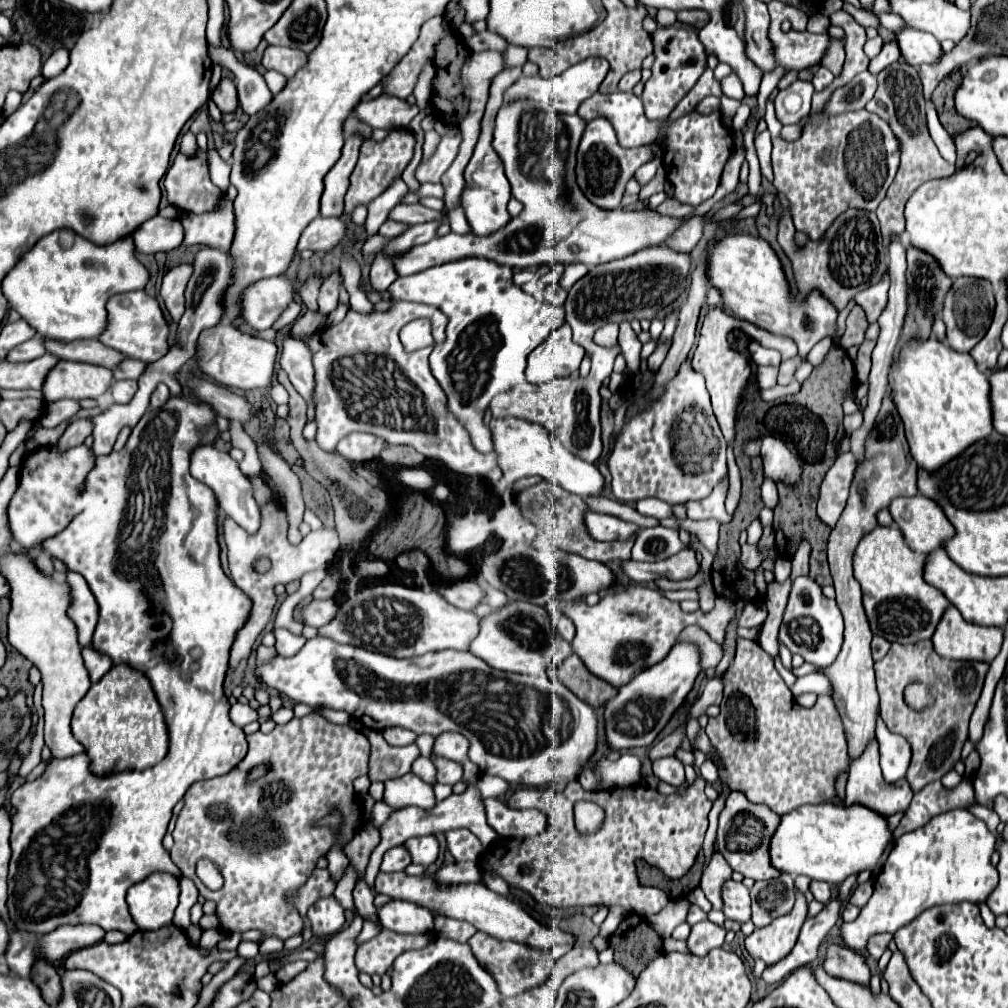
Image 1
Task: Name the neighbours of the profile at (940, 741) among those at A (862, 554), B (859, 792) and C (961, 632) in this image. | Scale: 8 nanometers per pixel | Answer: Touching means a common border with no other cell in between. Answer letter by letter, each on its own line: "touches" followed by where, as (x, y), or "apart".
A: touches (910, 643)
B: touches (909, 784)
C: touches (955, 659)

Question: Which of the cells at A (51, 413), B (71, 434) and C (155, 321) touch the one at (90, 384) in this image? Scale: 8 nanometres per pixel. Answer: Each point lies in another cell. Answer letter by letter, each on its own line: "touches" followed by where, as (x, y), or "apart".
A: touches (63, 398)
B: apart
C: apart

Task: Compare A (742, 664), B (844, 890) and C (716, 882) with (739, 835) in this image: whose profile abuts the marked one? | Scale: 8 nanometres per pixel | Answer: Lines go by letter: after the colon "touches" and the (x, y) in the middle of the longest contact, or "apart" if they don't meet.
A: touches (755, 803)
B: apart
C: touches (726, 861)

